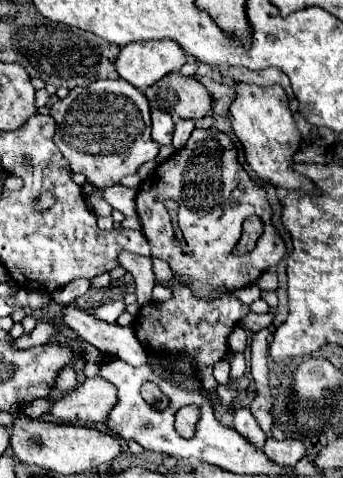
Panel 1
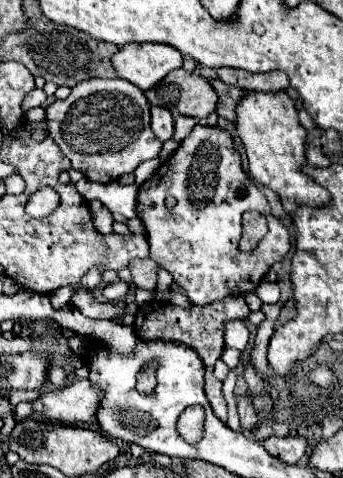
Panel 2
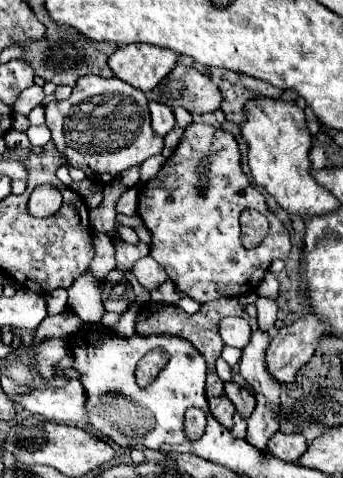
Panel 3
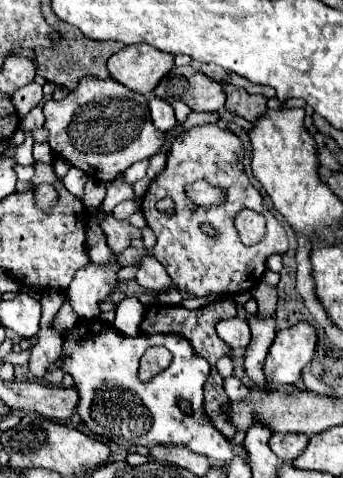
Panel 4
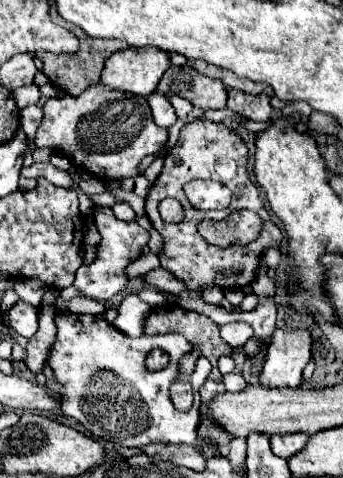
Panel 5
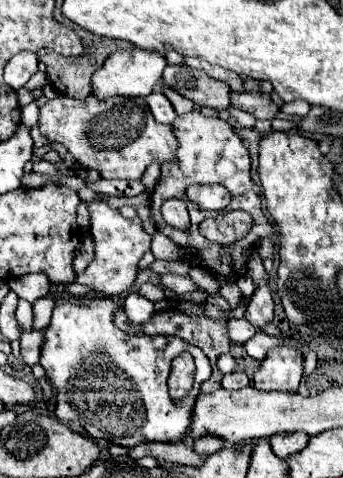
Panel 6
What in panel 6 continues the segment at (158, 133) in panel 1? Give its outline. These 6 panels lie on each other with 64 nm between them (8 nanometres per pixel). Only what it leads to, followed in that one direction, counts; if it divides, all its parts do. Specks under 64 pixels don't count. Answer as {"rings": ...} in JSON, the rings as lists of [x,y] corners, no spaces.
{"rings":[[[156,88],[152,94],[148,94],[146,102],[148,102],[148,106],[150,106],[150,111],[154,114],[156,122],[160,122],[160,124],[174,124],[176,112],[174,112],[170,100],[162,94],[160,88]]]}

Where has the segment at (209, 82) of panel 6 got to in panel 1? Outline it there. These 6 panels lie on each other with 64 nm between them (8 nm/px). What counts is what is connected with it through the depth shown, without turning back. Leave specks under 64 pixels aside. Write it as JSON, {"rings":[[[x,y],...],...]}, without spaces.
{"rings":[[[178,72],[164,76],[144,94],[150,100],[150,108],[160,108],[162,112],[178,118],[202,120],[212,108],[206,88],[198,80],[186,78]]]}

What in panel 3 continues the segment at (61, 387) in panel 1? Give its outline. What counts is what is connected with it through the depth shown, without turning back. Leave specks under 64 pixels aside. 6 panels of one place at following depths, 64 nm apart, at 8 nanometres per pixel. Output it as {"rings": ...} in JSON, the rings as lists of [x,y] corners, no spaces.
{"rings":[[[50,338],[44,344],[38,346],[38,358],[36,358],[36,368],[42,378],[52,378],[56,372],[54,367],[56,361],[60,361],[69,354],[66,341],[60,338]]]}

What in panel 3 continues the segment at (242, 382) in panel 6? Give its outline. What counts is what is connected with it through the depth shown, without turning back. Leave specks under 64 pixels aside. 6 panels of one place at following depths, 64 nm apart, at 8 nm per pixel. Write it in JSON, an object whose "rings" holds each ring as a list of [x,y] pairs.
{"rings":[[[226,382],[224,388],[226,388],[226,396],[234,402],[236,410],[238,410],[244,418],[248,418],[248,414],[252,414],[254,406],[256,406],[256,400],[254,400],[254,396],[250,394],[250,390],[244,388],[244,386],[238,386],[236,382]]]}

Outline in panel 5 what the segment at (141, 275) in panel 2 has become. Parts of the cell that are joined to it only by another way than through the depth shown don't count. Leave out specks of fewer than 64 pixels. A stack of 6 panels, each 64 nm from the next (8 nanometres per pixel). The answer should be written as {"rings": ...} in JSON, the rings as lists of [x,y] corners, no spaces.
{"rings":[[[154,268],[154,270],[146,272],[142,278],[144,278],[146,284],[154,286],[158,292],[164,292],[164,294],[180,294],[180,292],[186,290],[186,286],[184,286],[180,280],[176,280],[176,278],[174,278],[168,270],[164,270],[164,268]]]}

